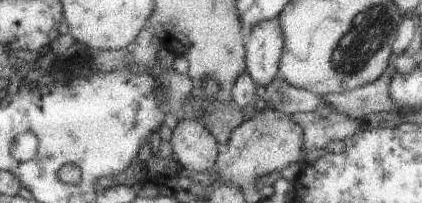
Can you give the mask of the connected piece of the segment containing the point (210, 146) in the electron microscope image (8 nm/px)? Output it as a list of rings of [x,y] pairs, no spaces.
[[[186,117],[173,130],[170,141],[174,160],[190,170],[212,170],[221,154],[216,137],[204,127],[199,118]]]

